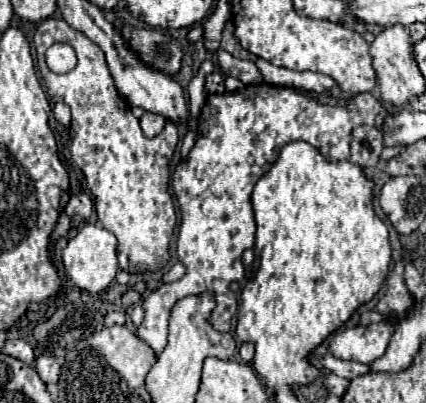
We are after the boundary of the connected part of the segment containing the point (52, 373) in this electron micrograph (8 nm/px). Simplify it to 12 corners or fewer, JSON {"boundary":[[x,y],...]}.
{"boundary":[[51,355],[35,361],[43,383],[57,383],[61,365]]}

